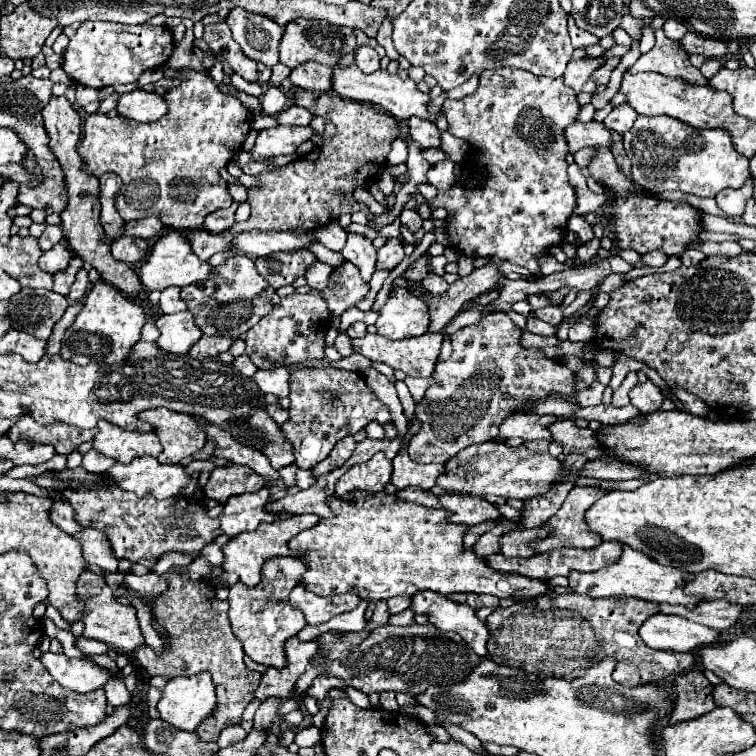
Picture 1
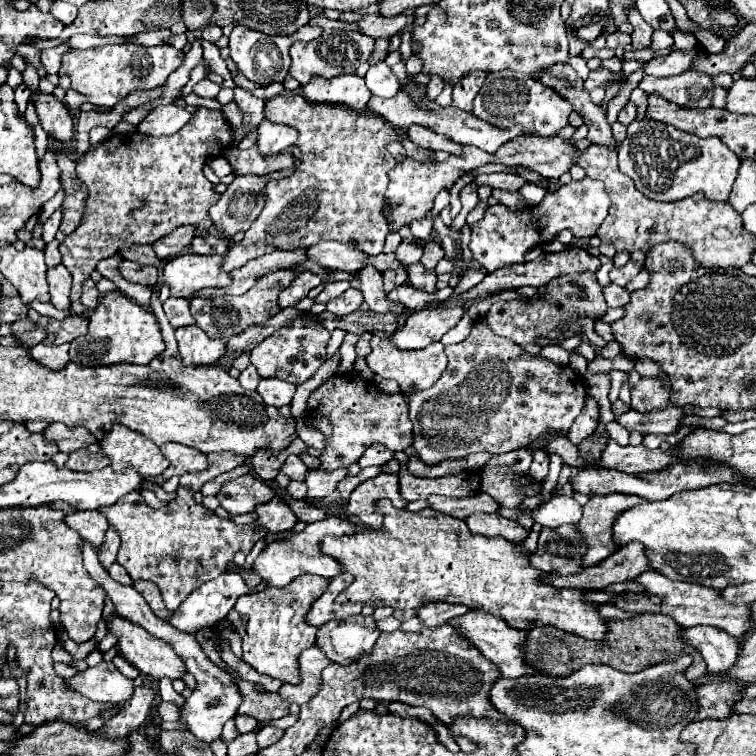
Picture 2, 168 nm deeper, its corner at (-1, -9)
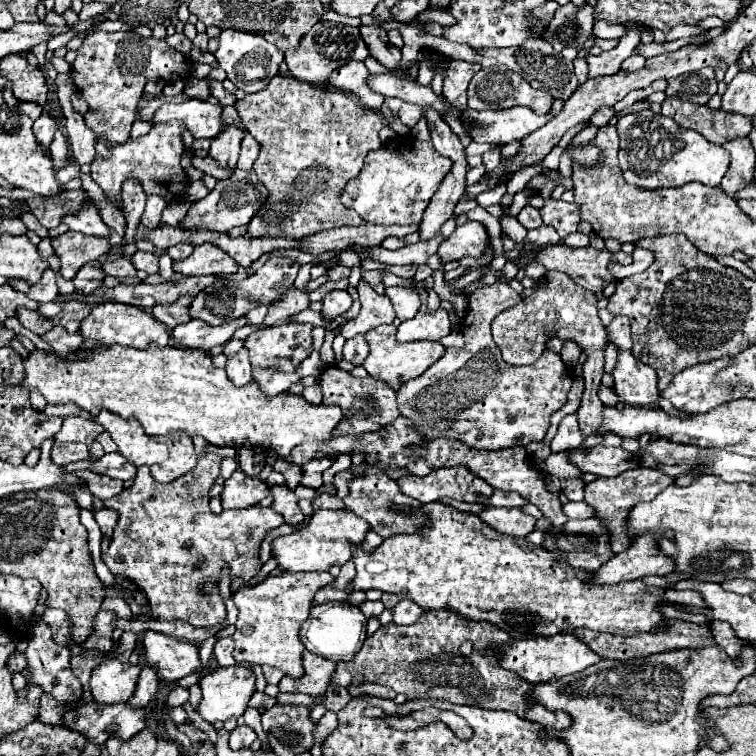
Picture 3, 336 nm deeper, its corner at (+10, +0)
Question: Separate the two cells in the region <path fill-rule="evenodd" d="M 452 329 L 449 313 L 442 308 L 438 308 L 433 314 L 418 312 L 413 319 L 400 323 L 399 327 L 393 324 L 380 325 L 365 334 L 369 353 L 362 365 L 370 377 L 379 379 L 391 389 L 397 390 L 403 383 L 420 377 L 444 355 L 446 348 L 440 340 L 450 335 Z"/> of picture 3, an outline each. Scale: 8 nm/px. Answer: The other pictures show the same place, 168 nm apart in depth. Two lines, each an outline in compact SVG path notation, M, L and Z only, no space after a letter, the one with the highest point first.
M438 308L433 314L418 312L413 319L400 323L396 338L399 343L423 340L440 342L443 337L450 335L452 329L449 313Z
M383 324L366 332L365 338L369 345L369 353L362 363L370 377L379 379L394 390L399 389L403 383L420 377L446 352L444 345L436 341L423 340L399 343L396 334L397 327L393 324Z

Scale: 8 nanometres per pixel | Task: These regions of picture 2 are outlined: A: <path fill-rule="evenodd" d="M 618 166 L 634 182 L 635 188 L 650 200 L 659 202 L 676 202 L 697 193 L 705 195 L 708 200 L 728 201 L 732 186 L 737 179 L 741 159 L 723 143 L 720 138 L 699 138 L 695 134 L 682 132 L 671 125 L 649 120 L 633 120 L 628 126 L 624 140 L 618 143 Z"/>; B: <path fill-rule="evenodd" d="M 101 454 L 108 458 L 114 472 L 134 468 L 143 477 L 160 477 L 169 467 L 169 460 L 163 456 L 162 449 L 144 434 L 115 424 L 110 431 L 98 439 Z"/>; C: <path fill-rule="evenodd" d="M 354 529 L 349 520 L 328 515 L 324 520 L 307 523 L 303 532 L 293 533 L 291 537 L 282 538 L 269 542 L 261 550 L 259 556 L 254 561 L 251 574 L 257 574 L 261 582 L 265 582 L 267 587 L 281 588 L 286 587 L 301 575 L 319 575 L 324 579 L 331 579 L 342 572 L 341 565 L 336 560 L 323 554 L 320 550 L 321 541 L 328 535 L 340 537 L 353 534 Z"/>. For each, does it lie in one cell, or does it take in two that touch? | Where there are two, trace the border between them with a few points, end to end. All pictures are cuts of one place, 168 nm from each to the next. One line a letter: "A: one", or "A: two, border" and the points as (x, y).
A: one
B: one
C: one

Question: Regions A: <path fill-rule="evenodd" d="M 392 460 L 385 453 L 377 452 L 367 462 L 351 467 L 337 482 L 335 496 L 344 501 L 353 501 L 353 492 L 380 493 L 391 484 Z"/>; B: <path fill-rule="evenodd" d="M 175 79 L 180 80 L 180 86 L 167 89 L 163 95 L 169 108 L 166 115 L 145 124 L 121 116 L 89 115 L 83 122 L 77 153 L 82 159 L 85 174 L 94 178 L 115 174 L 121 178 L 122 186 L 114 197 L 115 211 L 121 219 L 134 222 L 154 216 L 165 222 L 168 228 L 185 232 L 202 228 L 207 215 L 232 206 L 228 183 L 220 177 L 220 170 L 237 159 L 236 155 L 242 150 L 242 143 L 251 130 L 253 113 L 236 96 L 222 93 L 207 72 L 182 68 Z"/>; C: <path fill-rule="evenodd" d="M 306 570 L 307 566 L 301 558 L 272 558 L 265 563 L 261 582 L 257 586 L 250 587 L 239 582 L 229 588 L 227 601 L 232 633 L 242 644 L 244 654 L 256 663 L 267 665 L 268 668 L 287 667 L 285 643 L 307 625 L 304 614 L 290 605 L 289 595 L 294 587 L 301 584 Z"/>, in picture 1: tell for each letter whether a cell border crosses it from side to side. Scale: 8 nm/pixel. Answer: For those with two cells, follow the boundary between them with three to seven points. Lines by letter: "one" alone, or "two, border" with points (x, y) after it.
A: one
B: one
C: one

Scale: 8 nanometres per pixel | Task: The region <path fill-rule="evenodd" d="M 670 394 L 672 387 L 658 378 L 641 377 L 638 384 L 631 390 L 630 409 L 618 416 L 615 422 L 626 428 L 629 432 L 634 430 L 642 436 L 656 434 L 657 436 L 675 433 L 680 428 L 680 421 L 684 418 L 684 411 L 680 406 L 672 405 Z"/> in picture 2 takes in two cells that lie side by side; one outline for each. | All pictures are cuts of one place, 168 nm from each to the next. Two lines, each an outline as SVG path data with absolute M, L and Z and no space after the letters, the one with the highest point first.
M641 377L638 384L631 390L630 409L647 413L651 410L672 405L670 394L672 387L658 378Z
M668 405L647 413L629 409L627 412L615 416L615 422L629 432L634 430L640 432L642 436L647 434L661 436L675 433L680 428L680 421L684 415L680 406Z

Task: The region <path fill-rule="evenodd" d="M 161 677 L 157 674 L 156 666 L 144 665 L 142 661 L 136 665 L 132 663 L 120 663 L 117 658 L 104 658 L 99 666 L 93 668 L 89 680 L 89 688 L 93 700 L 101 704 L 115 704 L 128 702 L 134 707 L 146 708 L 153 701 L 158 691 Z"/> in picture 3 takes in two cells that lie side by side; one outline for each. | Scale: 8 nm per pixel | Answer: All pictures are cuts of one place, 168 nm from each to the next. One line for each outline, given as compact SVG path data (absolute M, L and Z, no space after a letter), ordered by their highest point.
M104 658L93 668L89 688L93 700L101 704L128 702L136 692L137 679L143 671L142 661L136 665L120 663L117 658Z
M144 665L140 677L137 679L136 692L128 701L129 705L134 707L146 708L153 701L158 691L158 685L161 682L161 677L157 674L156 666Z

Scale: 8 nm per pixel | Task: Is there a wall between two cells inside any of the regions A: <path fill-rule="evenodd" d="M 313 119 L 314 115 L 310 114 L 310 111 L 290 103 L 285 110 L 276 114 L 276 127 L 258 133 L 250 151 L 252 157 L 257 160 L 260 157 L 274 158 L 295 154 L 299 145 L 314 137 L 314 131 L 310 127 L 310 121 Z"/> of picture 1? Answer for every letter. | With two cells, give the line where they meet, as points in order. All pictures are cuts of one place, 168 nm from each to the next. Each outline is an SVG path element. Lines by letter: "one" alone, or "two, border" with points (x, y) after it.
A: two, border (278, 125), (294, 125), (309, 126)

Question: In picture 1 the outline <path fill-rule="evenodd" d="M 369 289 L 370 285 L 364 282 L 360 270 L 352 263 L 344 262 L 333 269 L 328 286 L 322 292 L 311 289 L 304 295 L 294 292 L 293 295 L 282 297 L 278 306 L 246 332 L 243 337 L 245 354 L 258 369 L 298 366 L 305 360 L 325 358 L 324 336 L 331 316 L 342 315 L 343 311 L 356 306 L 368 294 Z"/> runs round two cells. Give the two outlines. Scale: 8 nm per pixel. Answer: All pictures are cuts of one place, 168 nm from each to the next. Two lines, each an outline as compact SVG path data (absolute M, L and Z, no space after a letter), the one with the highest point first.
M344 262L333 269L328 286L322 290L322 299L327 303L331 316L342 315L343 311L354 307L368 294L370 285L364 282L352 263Z
M311 289L304 295L294 292L282 297L278 306L246 332L243 337L245 354L258 369L298 366L305 360L321 360L325 358L324 336L330 319L331 313L320 291Z

